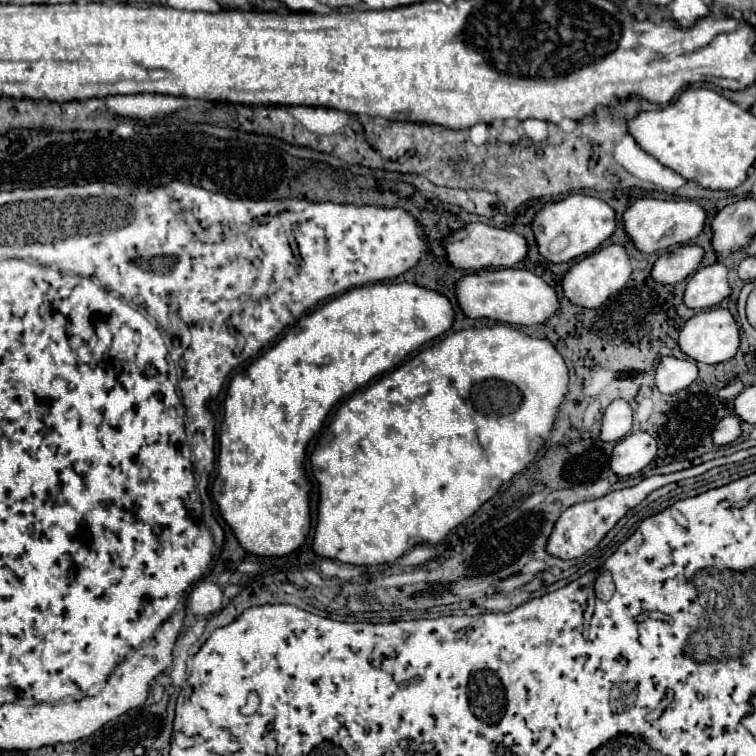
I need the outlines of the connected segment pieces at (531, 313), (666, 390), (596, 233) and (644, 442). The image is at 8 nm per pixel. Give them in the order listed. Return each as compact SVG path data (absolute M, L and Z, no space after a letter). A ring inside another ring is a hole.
M520 268L482 270L462 276L454 286L456 302L466 318L488 318L510 326L530 326L548 320L558 310L556 292L536 274Z
M662 358L656 368L656 386L662 394L674 394L688 388L698 376L698 366L690 358Z
M570 194L558 202L544 204L542 210L536 212L532 222L532 234L536 238L540 256L554 264L570 262L578 256L594 252L614 232L614 228L616 228L614 210L600 198L584 194Z
M634 432L622 438L612 452L610 468L618 478L638 474L656 456L656 440L648 432Z

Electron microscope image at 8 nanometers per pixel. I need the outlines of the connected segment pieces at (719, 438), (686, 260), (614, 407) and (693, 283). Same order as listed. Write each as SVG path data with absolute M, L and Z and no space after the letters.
M726 416L714 428L712 442L716 446L724 446L724 444L732 444L738 436L740 436L740 420L736 416Z
M692 244L676 246L674 250L662 254L654 262L650 276L654 276L654 280L658 280L660 284L676 284L698 268L702 256L704 250L700 246L692 246Z
M614 400L602 416L600 424L600 440L602 442L616 442L626 436L632 428L632 408L624 400Z
M720 262L698 268L684 292L684 304L694 310L704 310L712 308L718 302L722 302L730 294L730 284L728 284L728 268Z

